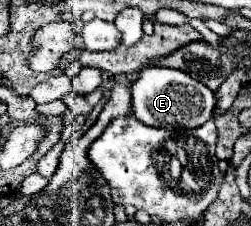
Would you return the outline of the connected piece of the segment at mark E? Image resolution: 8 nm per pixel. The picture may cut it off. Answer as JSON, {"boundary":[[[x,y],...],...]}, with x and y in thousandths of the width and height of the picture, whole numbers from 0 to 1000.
{"boundary":[[[578,296],[554,314],[546,358],[522,376],[522,456],[530,509],[594,553],[633,571],[777,571],[825,544],[849,509],[857,412],[817,385],[801,358],[753,341],[745,323],[681,296]]]}

